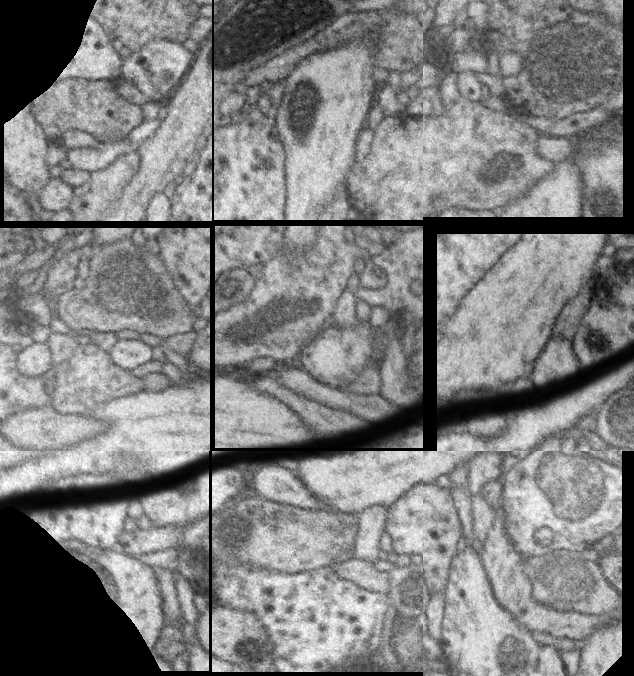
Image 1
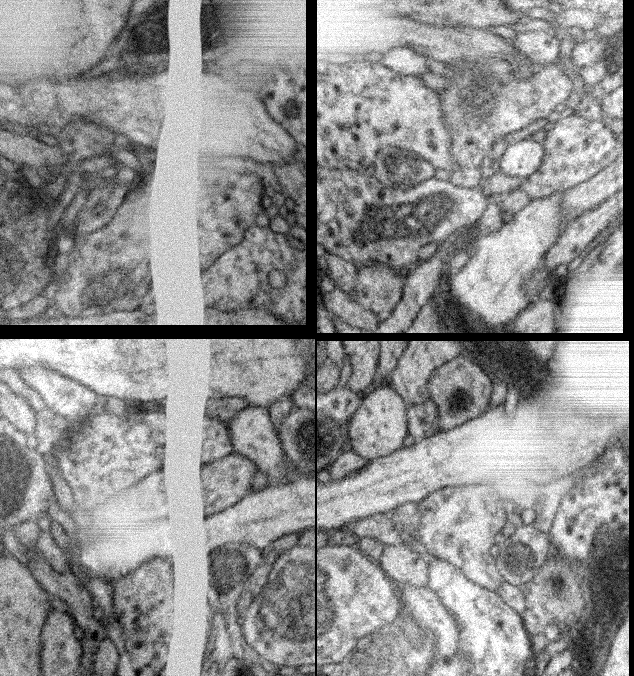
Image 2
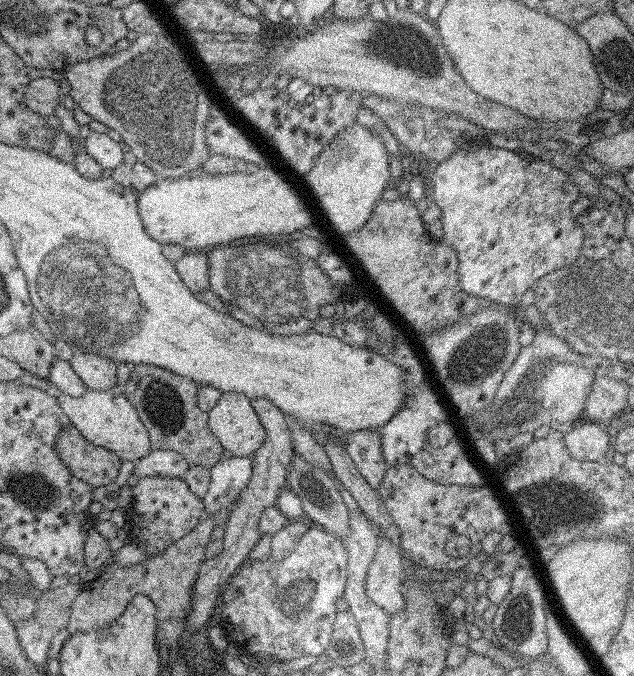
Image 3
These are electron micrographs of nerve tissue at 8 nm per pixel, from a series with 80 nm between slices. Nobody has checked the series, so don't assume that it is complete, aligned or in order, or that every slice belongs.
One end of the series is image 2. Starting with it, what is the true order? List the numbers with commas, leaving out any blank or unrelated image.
2, 1, 3

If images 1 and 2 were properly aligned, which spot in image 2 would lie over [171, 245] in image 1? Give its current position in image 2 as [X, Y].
[404, 89]

